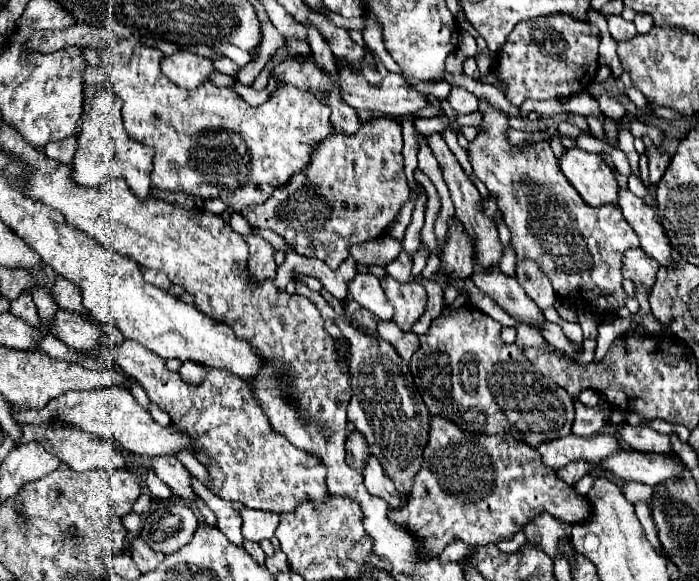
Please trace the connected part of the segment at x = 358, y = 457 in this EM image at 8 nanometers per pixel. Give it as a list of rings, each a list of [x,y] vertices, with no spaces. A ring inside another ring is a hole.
[[[349,430],[349,436],[345,440],[345,450],[347,450],[347,462],[361,472],[363,470],[363,460],[367,460],[367,456],[369,456],[365,436],[357,430]]]

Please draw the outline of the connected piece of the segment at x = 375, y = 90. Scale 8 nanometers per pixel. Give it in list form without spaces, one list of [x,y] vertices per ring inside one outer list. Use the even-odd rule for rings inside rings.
[[[341,68],[339,72],[341,72],[341,76],[339,76],[337,84],[341,88],[341,96],[349,106],[353,106],[359,112],[369,110],[369,112],[385,114],[385,116],[401,116],[401,114],[415,114],[415,112],[423,110],[425,106],[429,106],[427,96],[417,92],[413,86],[409,86],[401,74],[387,74],[379,86],[373,86],[363,76],[355,76],[347,68]]]

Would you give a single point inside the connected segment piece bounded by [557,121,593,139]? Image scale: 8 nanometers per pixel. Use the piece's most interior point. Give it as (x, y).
(566, 129)

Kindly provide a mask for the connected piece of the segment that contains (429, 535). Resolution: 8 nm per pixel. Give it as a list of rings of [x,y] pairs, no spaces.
[[[439,416],[431,420],[429,444],[423,450],[423,468],[415,476],[409,500],[403,508],[389,510],[389,518],[393,522],[409,526],[409,530],[423,540],[423,548],[429,556],[441,554],[443,548],[455,538],[461,538],[467,544],[489,544],[511,538],[523,528],[523,524],[527,524],[529,518],[545,510],[569,524],[583,522],[589,516],[587,500],[583,496],[577,496],[569,484],[559,480],[555,472],[539,460],[539,454],[525,442],[509,434],[483,436],[463,432],[457,424],[439,420]]]

